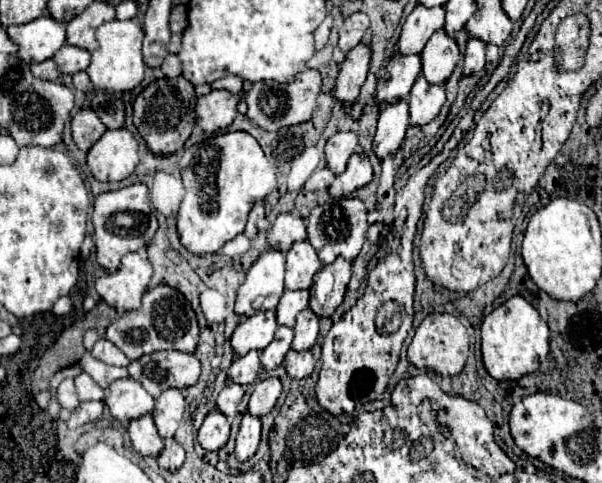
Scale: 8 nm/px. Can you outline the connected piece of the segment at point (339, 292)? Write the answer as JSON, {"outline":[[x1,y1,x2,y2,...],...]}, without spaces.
{"outline":[[341,256,333,262,323,266,313,280,311,286,311,300,309,308,319,316,333,316,337,306,343,302,347,292,347,284,351,278,351,264]]}

